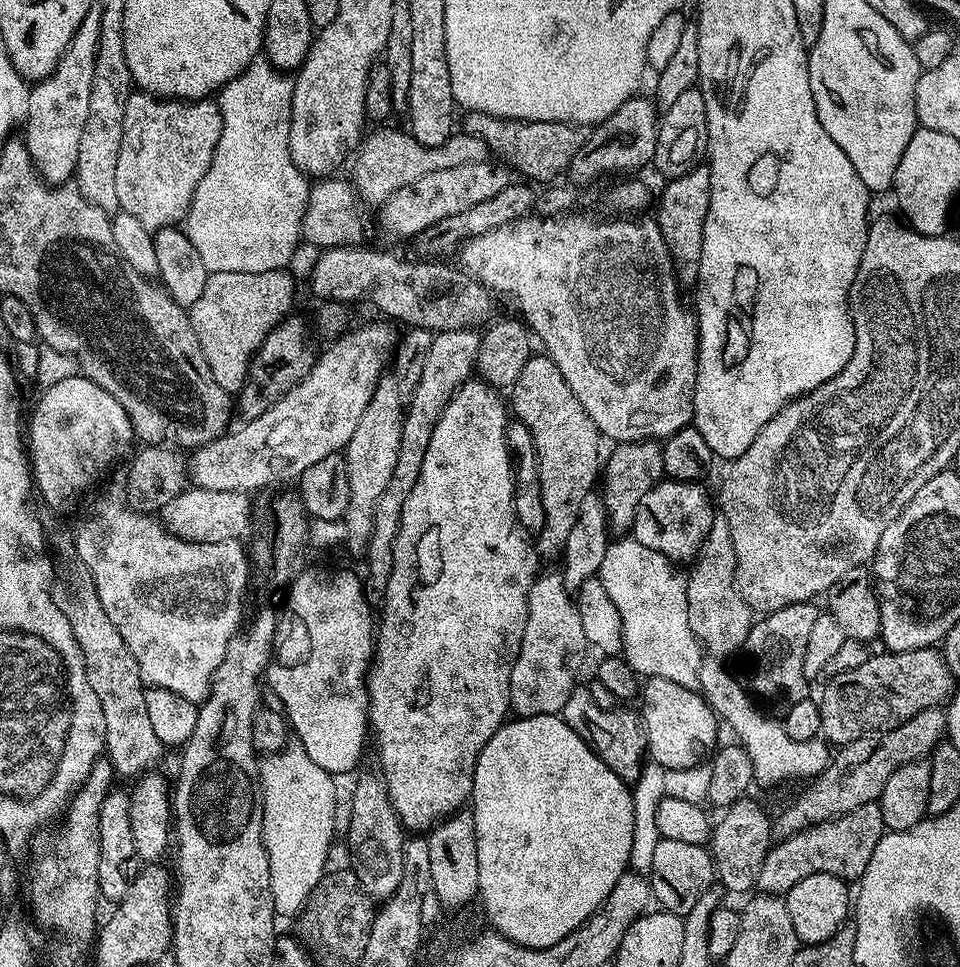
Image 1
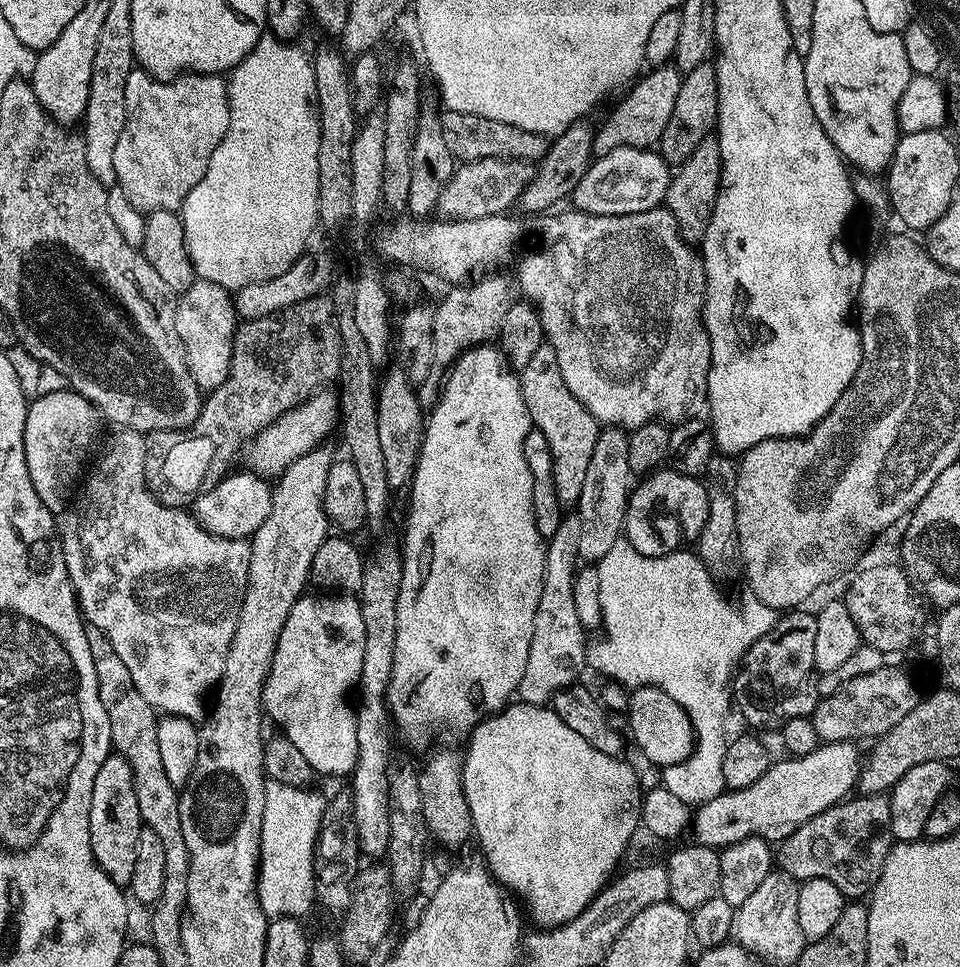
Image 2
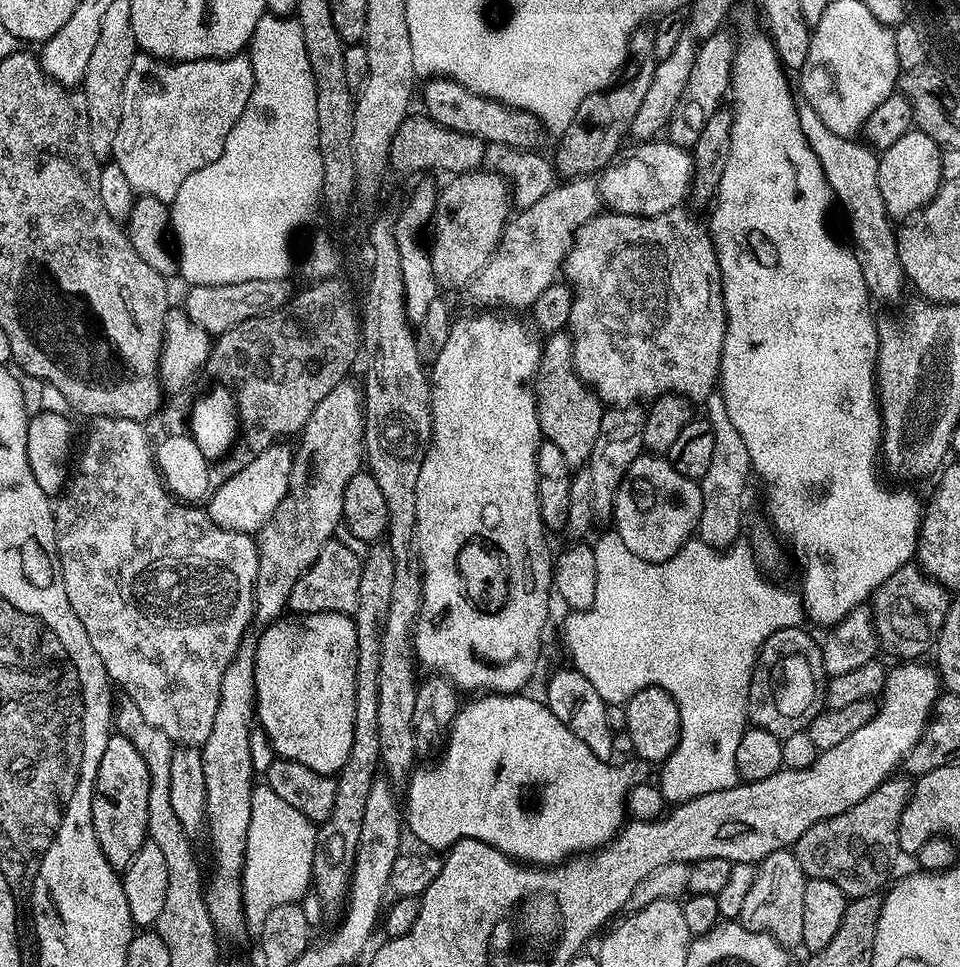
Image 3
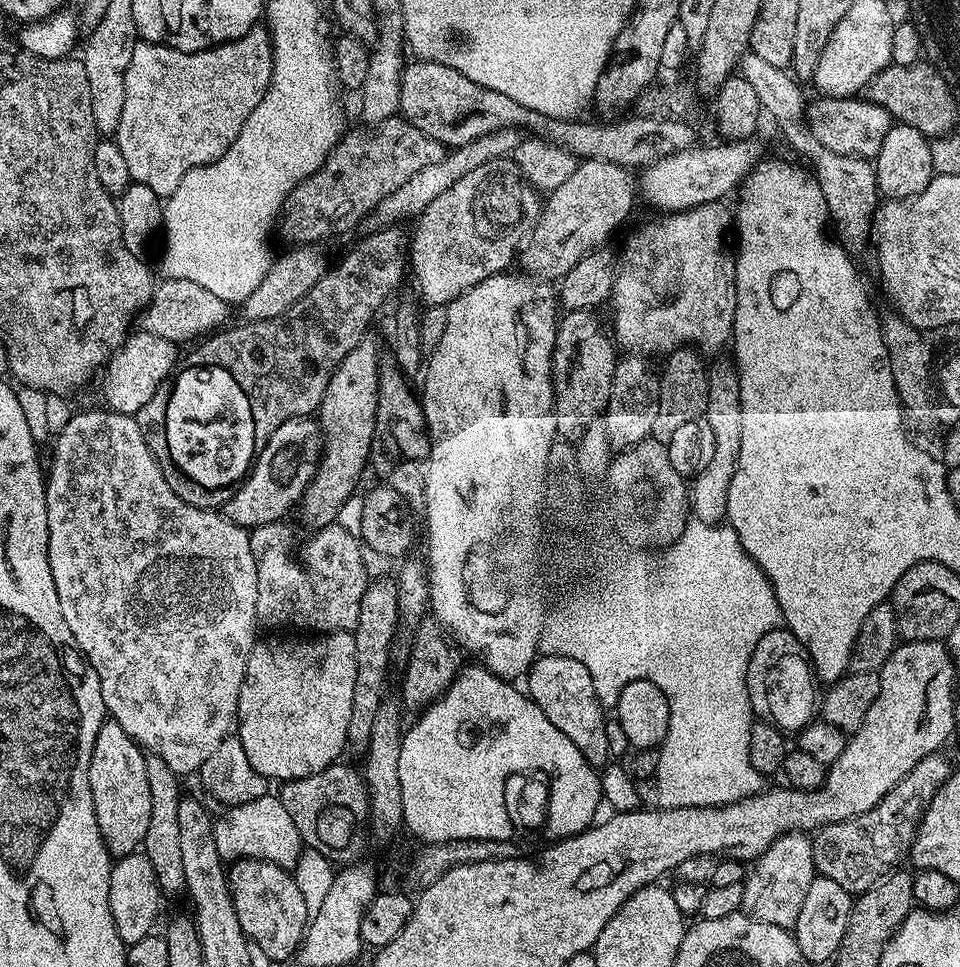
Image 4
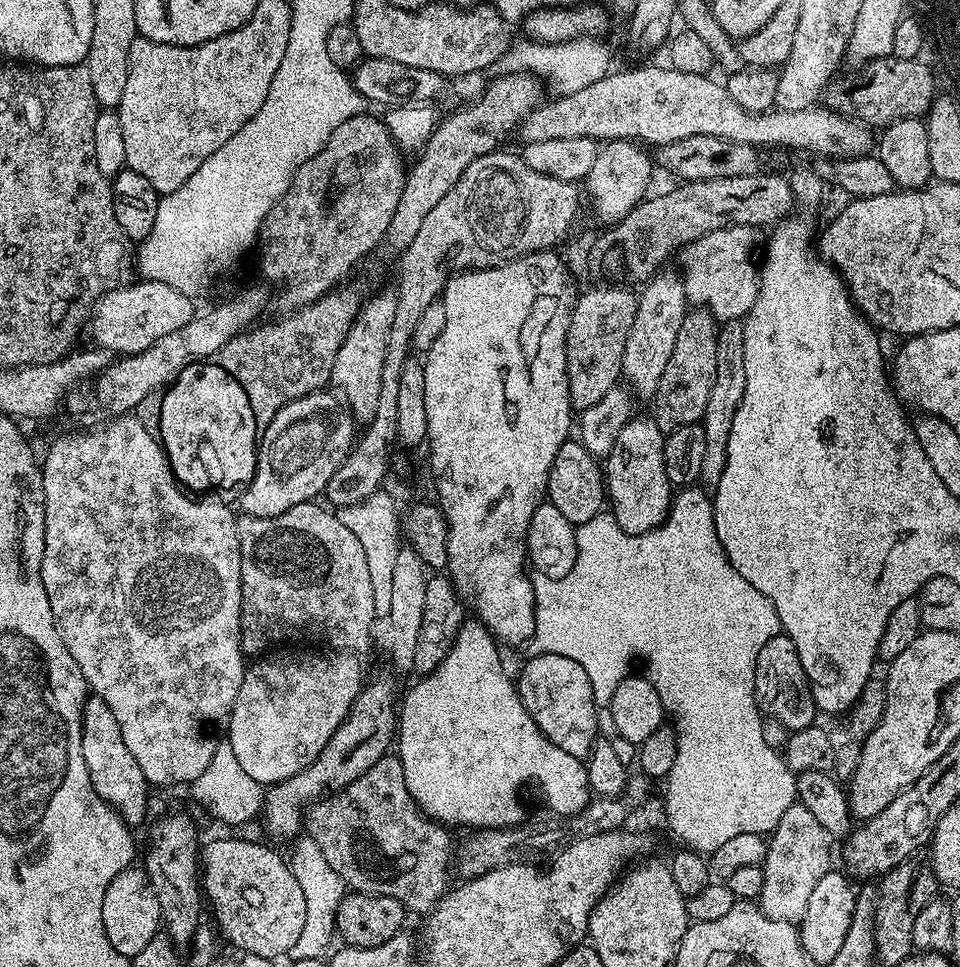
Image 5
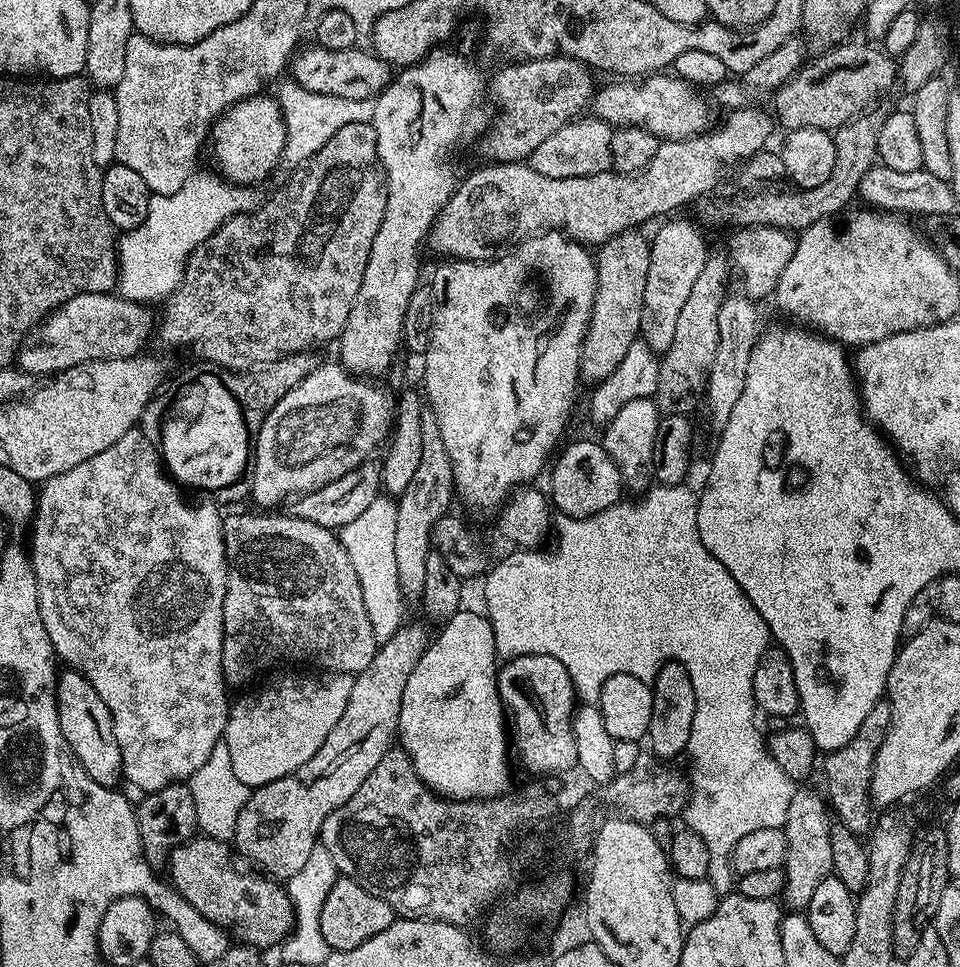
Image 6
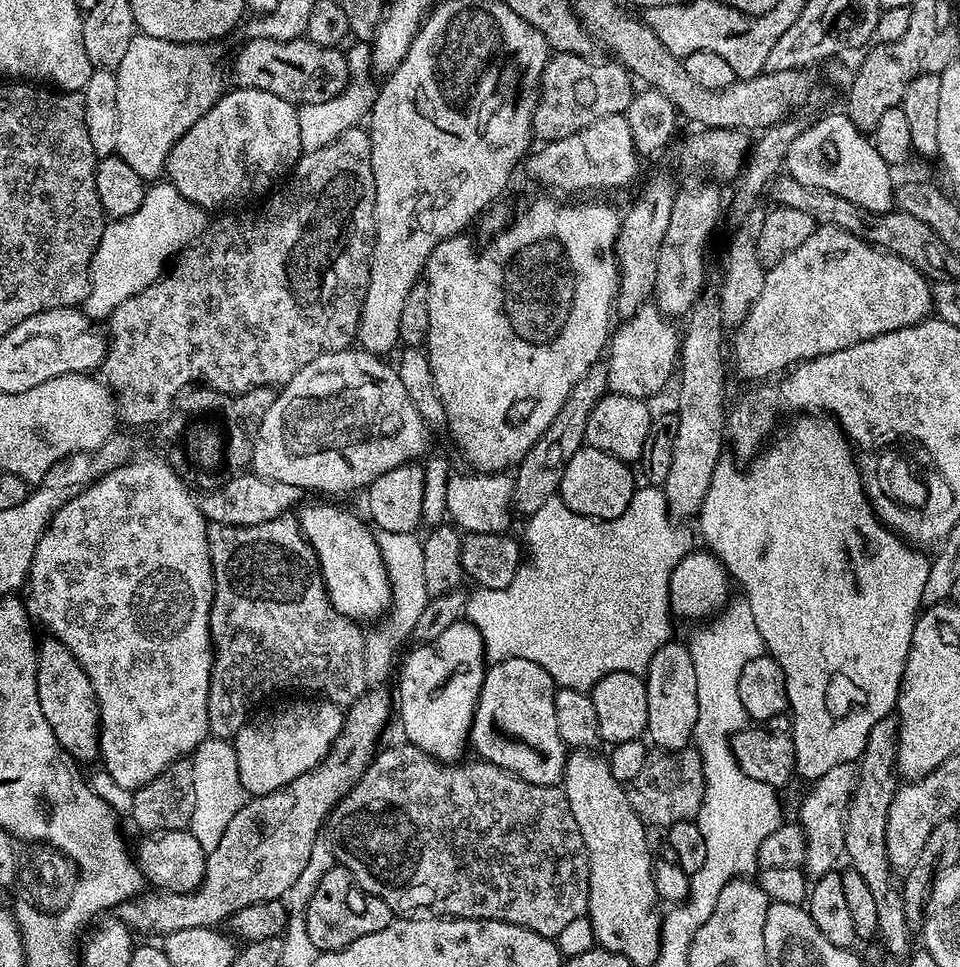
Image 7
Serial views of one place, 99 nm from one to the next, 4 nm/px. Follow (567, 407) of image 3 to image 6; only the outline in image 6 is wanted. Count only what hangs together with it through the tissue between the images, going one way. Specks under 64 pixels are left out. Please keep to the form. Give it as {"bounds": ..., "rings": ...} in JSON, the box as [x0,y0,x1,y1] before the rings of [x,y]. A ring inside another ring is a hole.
{"bounds":[580,230,652,386],"rings":[[[629,230],[618,234],[599,245],[595,253],[596,293],[580,355],[580,380],[589,380],[589,385],[595,386],[610,378],[618,368],[618,362],[626,358],[626,350],[630,350],[640,336],[642,294],[646,294],[646,274],[650,270],[652,249],[649,237],[642,233]]]}

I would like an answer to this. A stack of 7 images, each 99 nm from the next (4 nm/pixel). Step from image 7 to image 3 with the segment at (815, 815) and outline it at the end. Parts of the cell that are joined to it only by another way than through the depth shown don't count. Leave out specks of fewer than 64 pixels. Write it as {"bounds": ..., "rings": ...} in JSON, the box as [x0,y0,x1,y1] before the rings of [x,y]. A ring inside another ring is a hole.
{"bounds":[738,849,807,950],"rings":[[[784,849],[768,855],[757,867],[754,885],[750,886],[738,917],[739,923],[748,930],[775,936],[778,943],[789,950],[798,948],[802,940],[803,895],[807,881],[793,851]]]}

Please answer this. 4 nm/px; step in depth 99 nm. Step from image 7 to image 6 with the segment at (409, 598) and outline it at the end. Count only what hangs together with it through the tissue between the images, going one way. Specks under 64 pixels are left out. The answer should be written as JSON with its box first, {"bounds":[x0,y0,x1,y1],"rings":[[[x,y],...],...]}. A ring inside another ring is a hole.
{"bounds":[338,494,406,644],"rings":[[[381,494],[374,502],[370,502],[369,509],[365,513],[361,513],[353,522],[348,522],[338,530],[343,548],[350,554],[355,573],[358,574],[366,614],[370,619],[370,626],[374,630],[377,643],[380,644],[388,641],[404,622],[402,614],[406,602],[401,594],[398,564],[395,559],[396,525],[396,503],[391,497]]]}

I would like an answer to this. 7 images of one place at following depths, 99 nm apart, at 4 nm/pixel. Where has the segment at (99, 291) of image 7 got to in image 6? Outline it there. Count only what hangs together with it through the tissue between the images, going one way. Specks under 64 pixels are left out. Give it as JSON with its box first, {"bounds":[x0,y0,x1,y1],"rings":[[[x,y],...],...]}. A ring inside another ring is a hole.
{"bounds":[118,174,253,302],"rings":[[[216,174],[200,175],[193,175],[191,180],[184,183],[182,190],[174,190],[174,194],[153,196],[146,210],[146,222],[142,222],[142,226],[125,232],[119,237],[118,292],[124,299],[137,302],[163,301],[182,282],[184,268],[188,265],[188,259],[193,250],[206,238],[210,238],[210,234],[214,234],[214,230],[218,230],[218,226],[224,221],[237,216],[240,212],[247,212],[253,207],[251,187],[225,182]]]}

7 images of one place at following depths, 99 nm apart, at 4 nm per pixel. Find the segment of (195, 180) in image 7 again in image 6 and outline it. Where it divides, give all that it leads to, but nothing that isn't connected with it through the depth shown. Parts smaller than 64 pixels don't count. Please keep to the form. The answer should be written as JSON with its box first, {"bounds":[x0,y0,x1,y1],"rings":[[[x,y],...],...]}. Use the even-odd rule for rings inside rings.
{"bounds":[210,94,286,186],"rings":[[[268,94],[252,96],[249,100],[243,100],[229,108],[215,124],[210,133],[210,152],[216,159],[219,175],[237,186],[252,186],[254,182],[268,176],[276,168],[276,163],[281,163],[286,146],[286,126],[282,118],[279,99],[268,97]]]}

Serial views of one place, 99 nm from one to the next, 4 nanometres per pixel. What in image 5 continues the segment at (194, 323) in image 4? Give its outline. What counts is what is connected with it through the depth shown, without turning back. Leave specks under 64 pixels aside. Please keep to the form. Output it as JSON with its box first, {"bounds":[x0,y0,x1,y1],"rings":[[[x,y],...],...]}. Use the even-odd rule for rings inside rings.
{"bounds":[90,278,194,356],"rings":[[[143,278],[137,279],[137,281],[137,284],[128,282],[119,288],[110,290],[96,301],[90,313],[91,343],[95,347],[105,348],[110,354],[132,356],[135,352],[146,350],[151,344],[158,342],[158,338],[163,338],[165,334],[171,334],[173,330],[179,330],[181,326],[186,326],[186,322],[192,320],[194,315],[193,297],[174,290],[174,286],[166,286],[166,282],[154,282]]]}

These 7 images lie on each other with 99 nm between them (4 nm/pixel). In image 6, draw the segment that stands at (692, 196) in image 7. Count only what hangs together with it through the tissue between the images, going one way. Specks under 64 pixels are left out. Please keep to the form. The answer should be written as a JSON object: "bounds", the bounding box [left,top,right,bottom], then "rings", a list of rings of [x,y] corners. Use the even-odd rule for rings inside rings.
{"bounds":[640,218,710,354],"rings":[[[676,218],[665,219],[661,223],[665,224],[657,230],[656,237],[654,235],[651,237],[650,270],[646,274],[646,294],[642,294],[640,336],[643,343],[657,354],[664,353],[670,346],[670,342],[674,342],[674,329],[678,327],[678,314],[686,302],[686,297],[690,295],[690,289],[694,287],[698,274],[702,274],[702,266],[706,266],[706,258],[710,251],[710,245],[704,241],[704,236],[700,233],[701,225],[695,219],[694,221],[672,219]]]}

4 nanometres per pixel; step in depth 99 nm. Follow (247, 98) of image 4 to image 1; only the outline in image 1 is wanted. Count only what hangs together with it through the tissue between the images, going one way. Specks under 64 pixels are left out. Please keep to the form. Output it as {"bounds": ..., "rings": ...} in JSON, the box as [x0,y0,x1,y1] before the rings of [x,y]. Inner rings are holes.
{"bounds":[114,91,222,230],"rings":[[[132,91],[126,102],[118,170],[114,173],[120,211],[134,214],[149,230],[183,225],[196,183],[210,170],[221,134],[222,114],[215,99],[166,100]]]}

